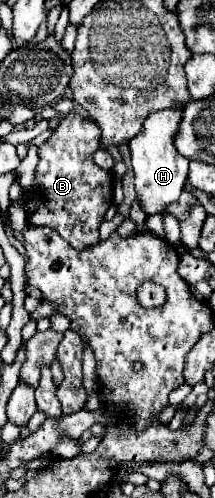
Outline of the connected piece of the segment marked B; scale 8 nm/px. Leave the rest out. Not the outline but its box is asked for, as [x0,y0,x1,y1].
[28,114,114,250]

